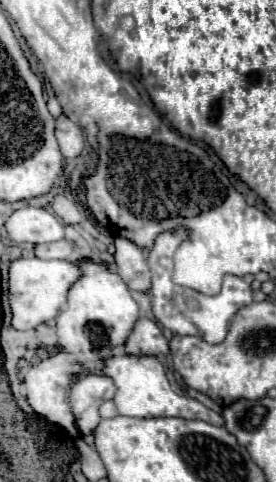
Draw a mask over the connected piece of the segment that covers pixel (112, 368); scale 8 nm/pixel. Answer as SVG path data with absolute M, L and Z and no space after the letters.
M130 354L108 356L104 360L102 374L110 376L114 380L114 386L116 386L114 402L116 402L118 414L140 416L140 418L180 416L186 420L206 420L210 424L224 424L224 420L218 412L206 408L204 404L200 404L198 400L194 400L190 396L176 394L166 378L164 366L160 364L160 360L156 356L130 356Z

